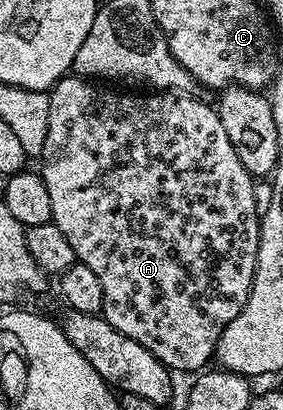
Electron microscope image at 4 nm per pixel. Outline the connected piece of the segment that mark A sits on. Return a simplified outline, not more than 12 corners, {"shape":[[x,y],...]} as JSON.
{"shape":[[48,90],[53,224],[170,371],[253,289],[255,178],[189,91]]}

